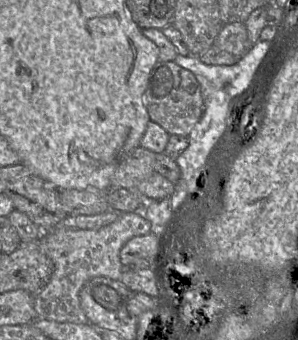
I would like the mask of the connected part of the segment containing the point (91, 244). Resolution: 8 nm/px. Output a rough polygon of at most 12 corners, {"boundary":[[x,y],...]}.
{"boundary":[[140,213],[99,229],[44,231],[53,262],[34,295],[39,319],[88,324],[79,293],[121,281],[120,250],[151,233]]}

